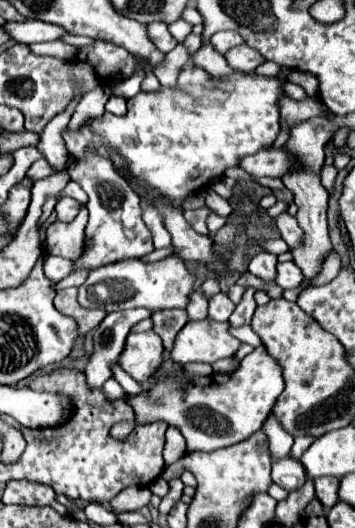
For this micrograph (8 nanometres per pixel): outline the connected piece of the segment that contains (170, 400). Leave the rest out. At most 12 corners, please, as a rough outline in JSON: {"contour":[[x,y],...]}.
{"contour":[[258,346],[230,374],[156,376],[136,422],[178,428],[188,452],[252,436],[282,390]]}

